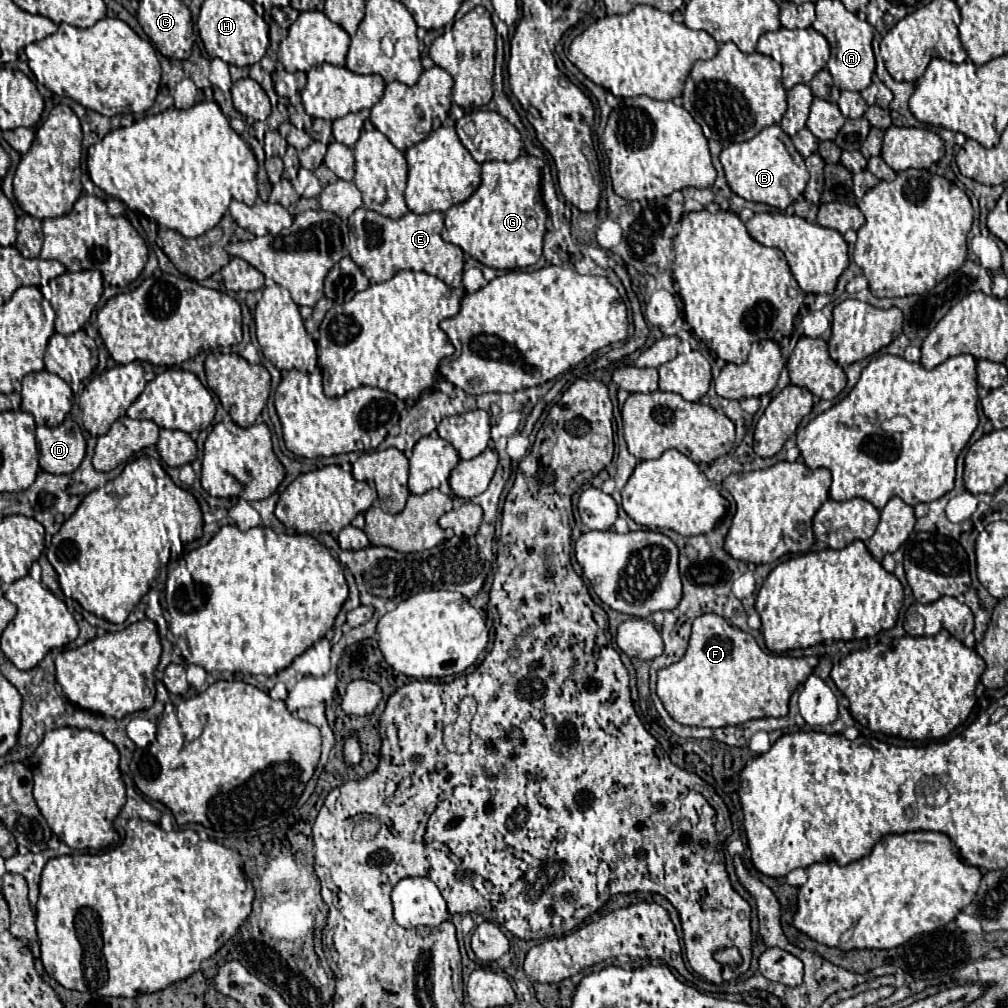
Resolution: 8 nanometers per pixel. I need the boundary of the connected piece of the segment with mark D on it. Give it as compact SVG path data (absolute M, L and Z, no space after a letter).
M67 418L55 428L37 428L39 464L49 474L71 474L85 456L85 438L75 420Z

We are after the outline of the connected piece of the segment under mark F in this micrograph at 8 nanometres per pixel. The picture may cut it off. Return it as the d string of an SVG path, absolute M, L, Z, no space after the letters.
M703 614L693 622L693 634L685 656L659 670L657 696L669 716L685 726L723 728L739 726L755 718L787 716L787 704L799 684L803 684L817 658L793 658L767 654L751 634L731 626L717 614Z

